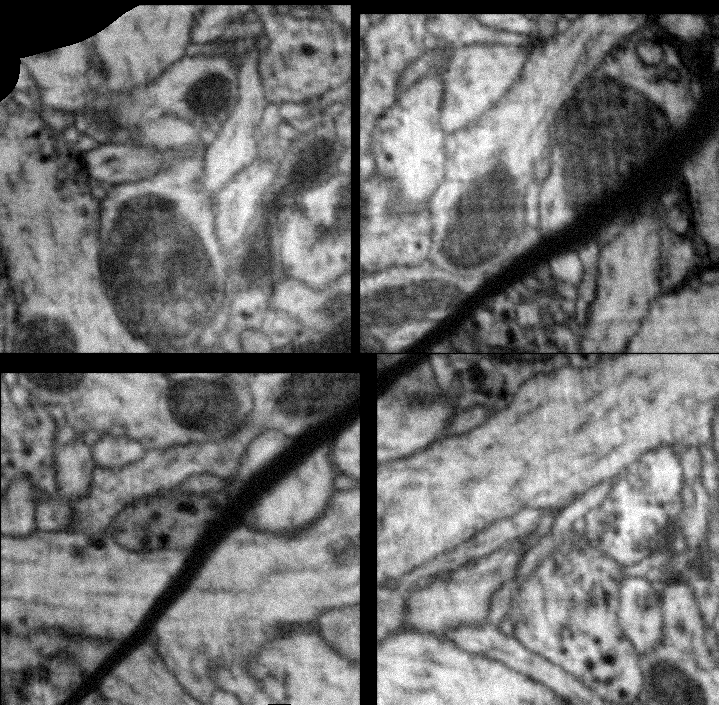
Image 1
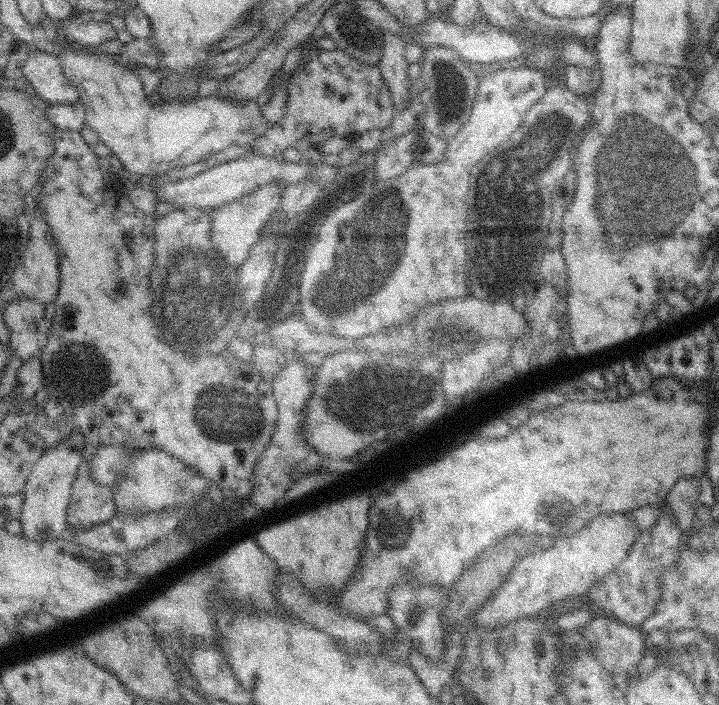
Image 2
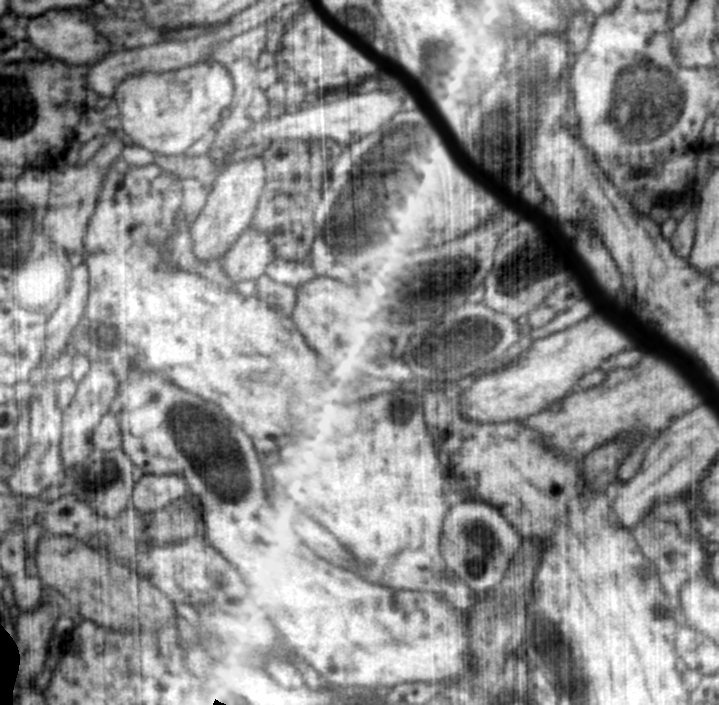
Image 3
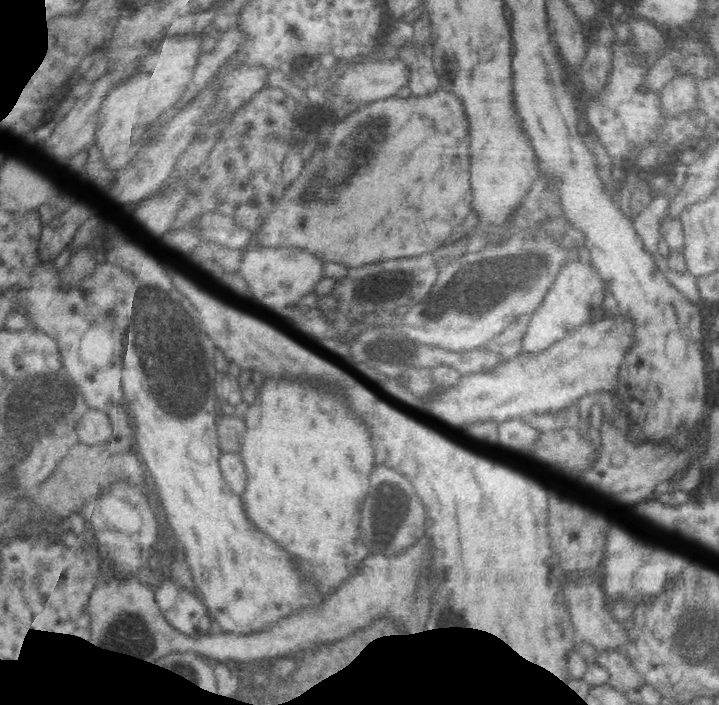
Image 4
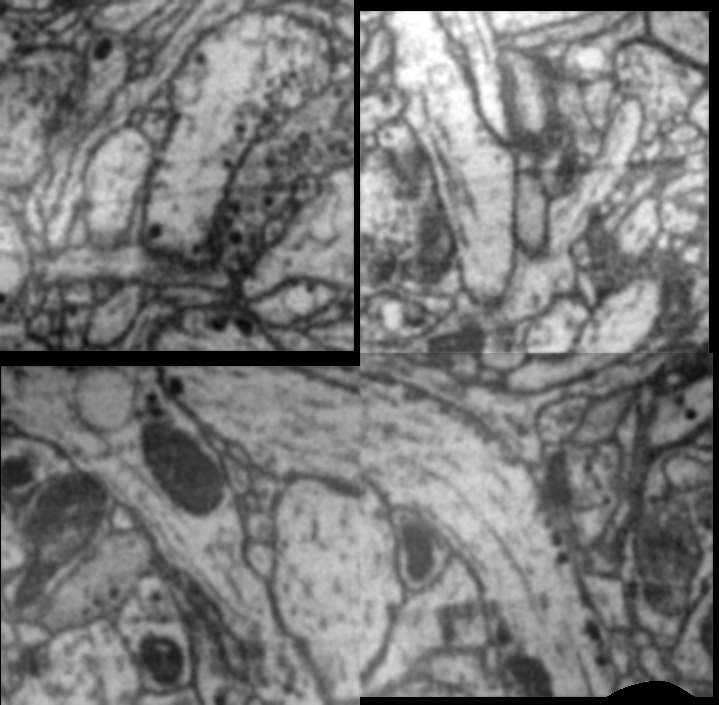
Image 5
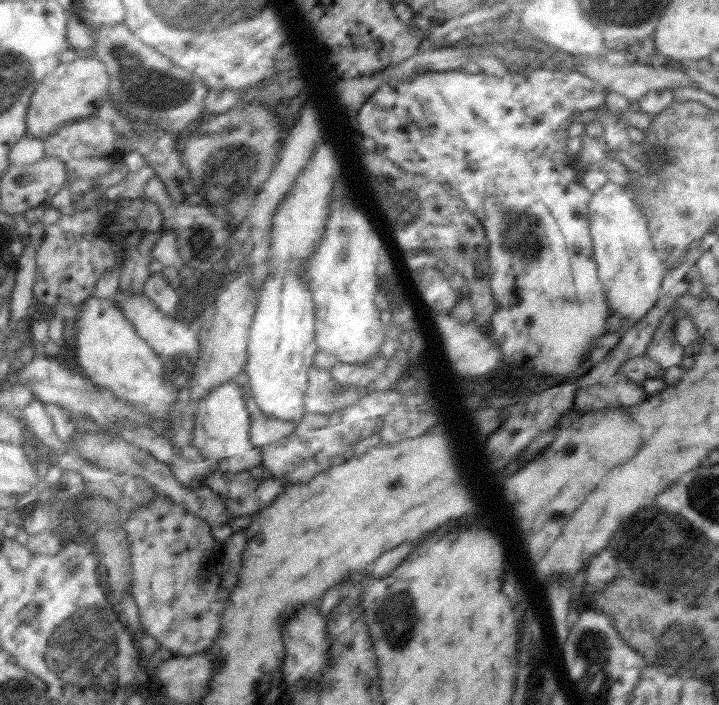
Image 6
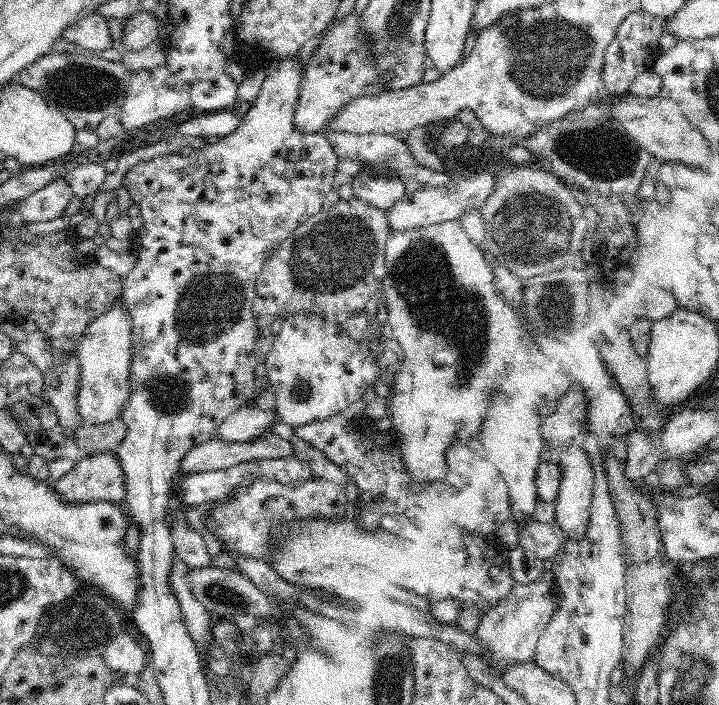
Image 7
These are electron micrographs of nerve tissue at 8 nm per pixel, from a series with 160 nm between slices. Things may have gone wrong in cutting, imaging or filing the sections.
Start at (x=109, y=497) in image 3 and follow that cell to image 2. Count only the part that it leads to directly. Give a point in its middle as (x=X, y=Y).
(x=92, y=504)

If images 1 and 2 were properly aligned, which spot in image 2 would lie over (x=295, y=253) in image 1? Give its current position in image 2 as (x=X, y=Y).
(x=327, y=281)

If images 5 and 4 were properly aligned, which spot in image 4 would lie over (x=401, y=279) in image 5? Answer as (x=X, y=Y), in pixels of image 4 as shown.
(x=411, y=250)

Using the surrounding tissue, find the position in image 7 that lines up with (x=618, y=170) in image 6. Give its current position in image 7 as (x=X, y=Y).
(x=106, y=250)

